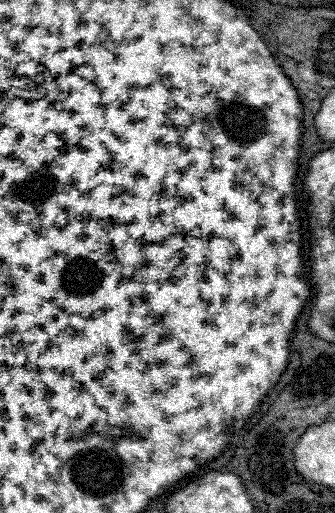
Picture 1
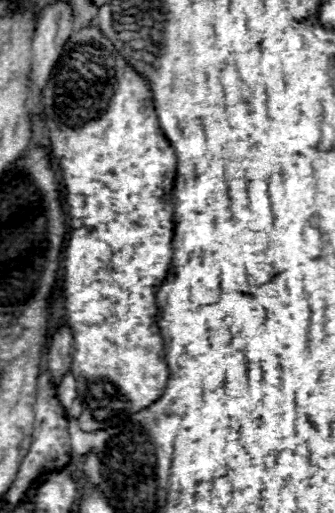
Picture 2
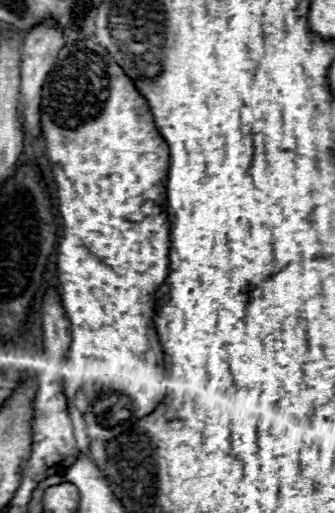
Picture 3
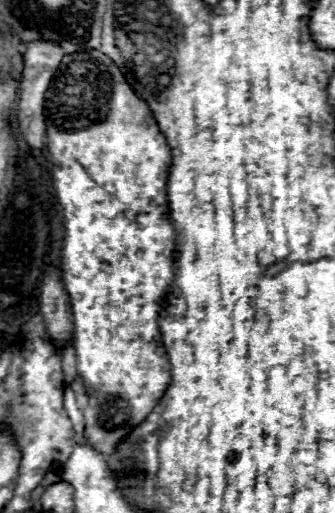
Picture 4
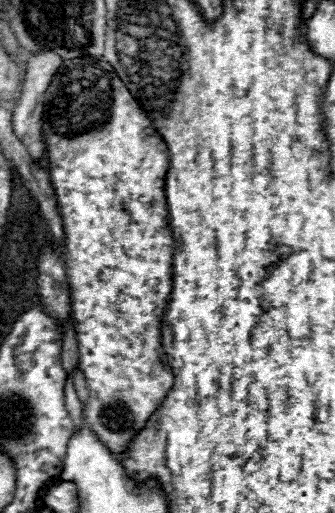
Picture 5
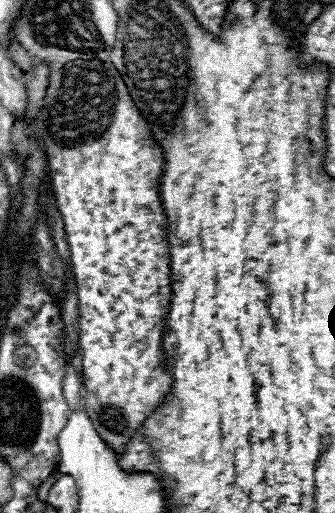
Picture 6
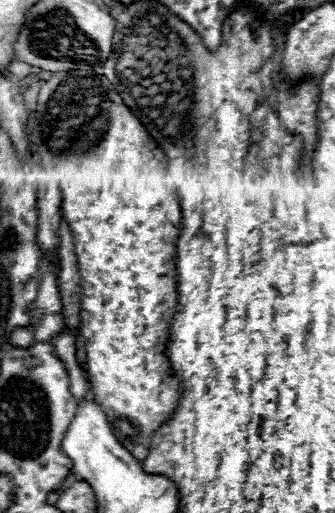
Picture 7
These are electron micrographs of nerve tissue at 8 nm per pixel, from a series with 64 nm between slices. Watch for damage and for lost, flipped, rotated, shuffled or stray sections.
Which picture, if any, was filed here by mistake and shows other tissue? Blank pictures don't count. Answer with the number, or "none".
1

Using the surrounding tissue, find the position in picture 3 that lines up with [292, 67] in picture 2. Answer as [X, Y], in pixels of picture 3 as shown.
[288, 66]

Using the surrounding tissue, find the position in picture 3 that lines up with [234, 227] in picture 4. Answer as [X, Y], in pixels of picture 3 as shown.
[230, 226]

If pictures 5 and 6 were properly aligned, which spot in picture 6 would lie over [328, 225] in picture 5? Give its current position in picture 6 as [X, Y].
[327, 221]

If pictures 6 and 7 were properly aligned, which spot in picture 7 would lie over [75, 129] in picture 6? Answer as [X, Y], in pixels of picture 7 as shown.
[69, 129]

